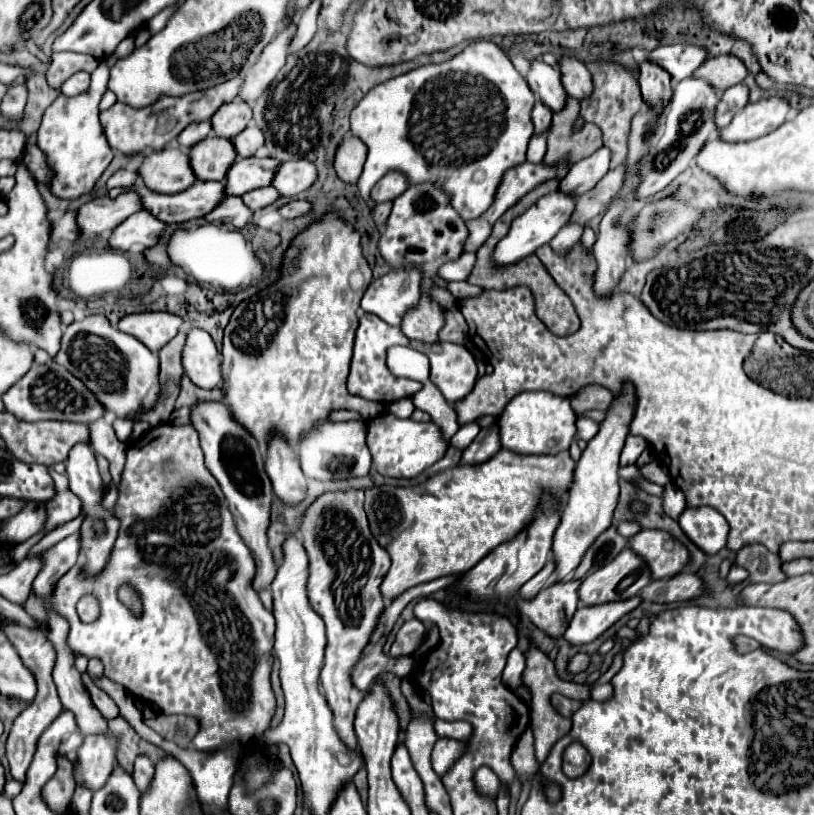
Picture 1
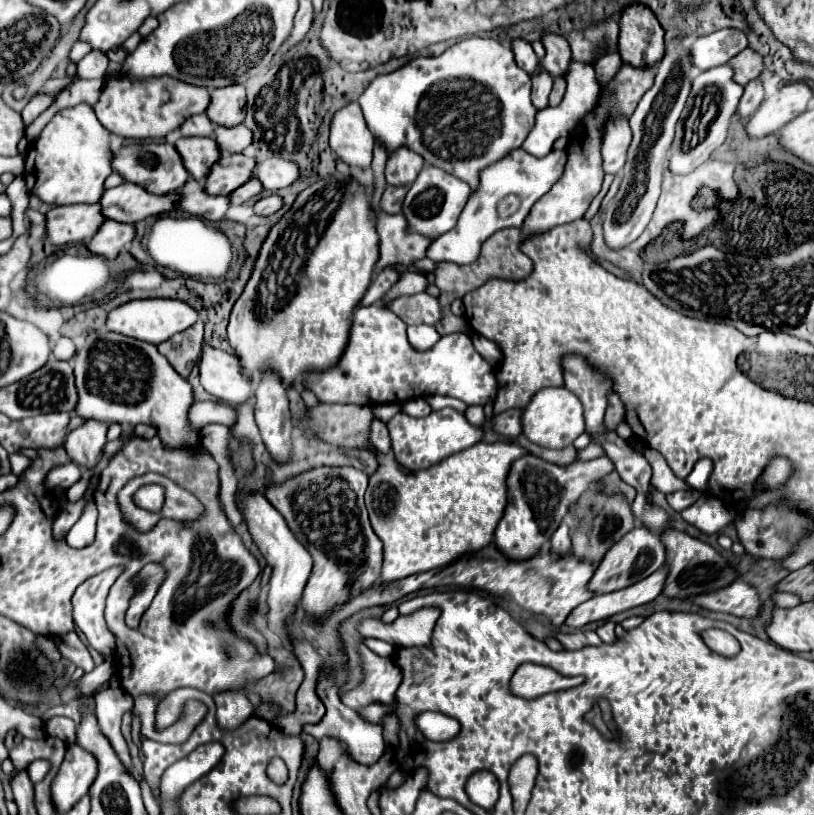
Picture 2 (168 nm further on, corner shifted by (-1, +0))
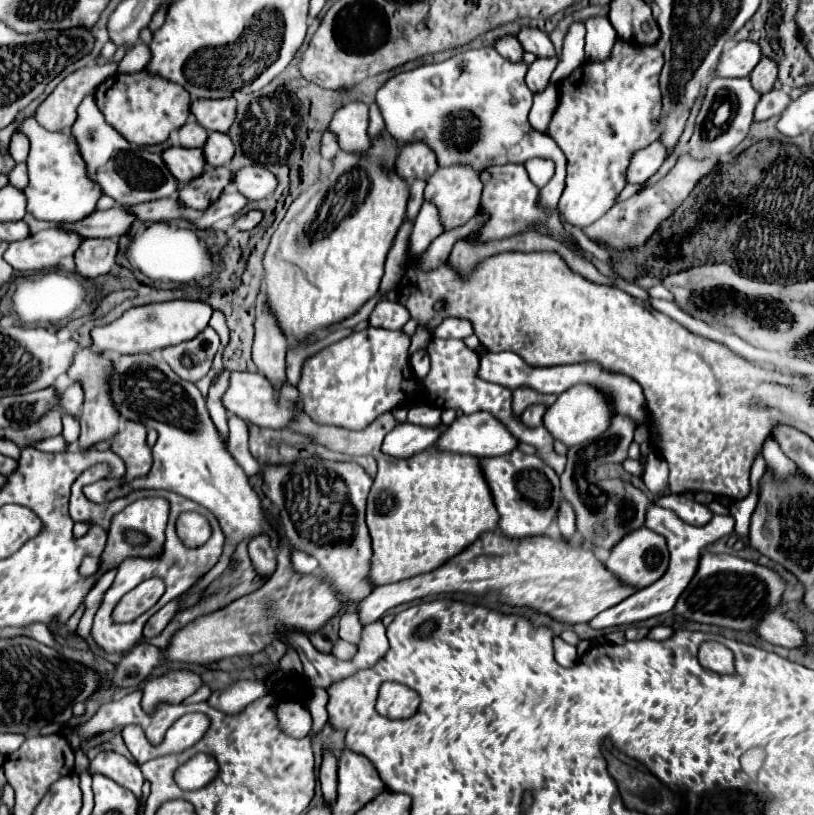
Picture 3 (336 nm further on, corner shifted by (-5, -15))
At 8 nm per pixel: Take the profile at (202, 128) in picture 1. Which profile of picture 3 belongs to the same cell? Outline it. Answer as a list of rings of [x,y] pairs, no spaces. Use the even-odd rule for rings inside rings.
[[[192,116],[182,128],[178,128],[178,140],[180,140],[180,146],[184,148],[202,148],[206,138],[208,138],[208,132],[200,128],[200,124]]]

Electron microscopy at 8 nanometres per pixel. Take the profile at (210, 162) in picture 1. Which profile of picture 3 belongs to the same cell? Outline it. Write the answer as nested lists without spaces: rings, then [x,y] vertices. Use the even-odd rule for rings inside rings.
[[[172,146],[162,152],[162,160],[166,168],[172,172],[176,182],[180,186],[188,184],[192,178],[200,176],[204,168],[204,154],[200,148],[182,148],[182,146]]]

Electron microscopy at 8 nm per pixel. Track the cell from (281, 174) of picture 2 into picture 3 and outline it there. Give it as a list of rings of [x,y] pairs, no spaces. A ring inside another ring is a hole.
[[[248,166],[232,174],[232,184],[238,188],[240,194],[248,196],[248,200],[262,200],[274,192],[278,182],[266,168]]]

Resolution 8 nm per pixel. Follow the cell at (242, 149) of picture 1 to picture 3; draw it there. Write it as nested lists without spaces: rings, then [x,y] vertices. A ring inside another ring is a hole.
[[[212,132],[204,144],[204,160],[210,166],[224,166],[234,154],[232,140],[222,132]]]

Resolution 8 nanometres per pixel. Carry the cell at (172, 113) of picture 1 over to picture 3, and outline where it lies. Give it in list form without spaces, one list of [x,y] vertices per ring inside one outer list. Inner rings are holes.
[[[148,70],[134,74],[114,74],[104,80],[96,94],[98,110],[104,114],[106,122],[112,124],[130,144],[152,146],[168,138],[172,130],[178,130],[186,124],[190,116],[190,96],[180,84],[164,80],[162,76],[150,74]]]

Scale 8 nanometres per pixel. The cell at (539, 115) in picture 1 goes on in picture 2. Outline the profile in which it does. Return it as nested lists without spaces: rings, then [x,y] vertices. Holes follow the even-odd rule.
[[[542,71],[538,75],[532,77],[532,105],[540,111],[544,107],[548,107],[548,95],[552,89],[552,77]]]

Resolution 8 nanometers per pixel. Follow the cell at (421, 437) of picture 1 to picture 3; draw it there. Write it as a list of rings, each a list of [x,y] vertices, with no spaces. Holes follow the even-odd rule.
[[[490,412],[462,414],[436,442],[440,450],[470,456],[502,456],[518,448],[518,440]]]

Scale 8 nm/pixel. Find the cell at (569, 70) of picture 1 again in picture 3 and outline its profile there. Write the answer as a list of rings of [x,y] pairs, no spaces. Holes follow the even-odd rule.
[[[524,26],[520,32],[518,32],[518,42],[522,44],[522,48],[526,52],[532,52],[536,56],[554,56],[554,48],[552,48],[552,42],[550,38],[546,36],[546,32],[538,30],[538,28],[530,28],[530,26]]]

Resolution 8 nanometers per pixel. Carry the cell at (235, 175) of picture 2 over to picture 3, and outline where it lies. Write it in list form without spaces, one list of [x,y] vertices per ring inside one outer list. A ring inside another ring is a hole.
[[[206,166],[196,180],[190,180],[186,186],[178,188],[178,200],[186,208],[206,210],[230,184],[230,180],[232,180],[232,172],[228,168]]]

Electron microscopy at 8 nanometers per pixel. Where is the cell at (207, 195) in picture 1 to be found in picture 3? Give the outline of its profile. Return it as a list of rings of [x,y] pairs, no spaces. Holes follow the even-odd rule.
[[[114,206],[110,210],[96,210],[76,224],[60,224],[66,232],[74,232],[82,238],[118,238],[130,230],[130,224],[136,220],[126,206]]]

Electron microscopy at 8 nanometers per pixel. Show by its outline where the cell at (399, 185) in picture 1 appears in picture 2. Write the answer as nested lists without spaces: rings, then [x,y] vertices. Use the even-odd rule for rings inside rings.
[[[398,149],[388,157],[386,183],[388,185],[412,185],[424,167],[424,159],[410,149]]]

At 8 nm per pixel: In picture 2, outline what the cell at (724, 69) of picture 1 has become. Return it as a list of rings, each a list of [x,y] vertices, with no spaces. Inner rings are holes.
[[[744,49],[732,61],[728,61],[728,65],[734,69],[734,81],[744,87],[746,83],[750,83],[760,75],[762,57],[752,49]]]

